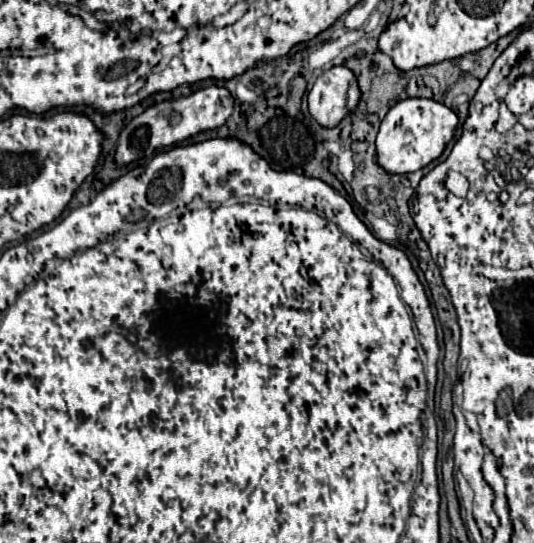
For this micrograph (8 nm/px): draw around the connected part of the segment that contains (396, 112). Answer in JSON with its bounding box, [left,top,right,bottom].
[376,99,458,173]

